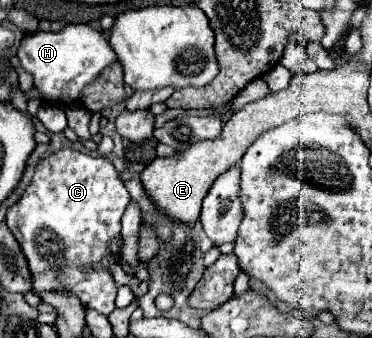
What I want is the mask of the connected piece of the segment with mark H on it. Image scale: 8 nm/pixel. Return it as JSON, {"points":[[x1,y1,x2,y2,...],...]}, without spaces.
{"points":[[69,24,59,32,35,32,21,40,17,58,21,66,33,76,35,88,43,100,71,104,81,98,85,86,93,84,97,76,115,64,117,56,107,40,109,36,101,28,89,24]]}

